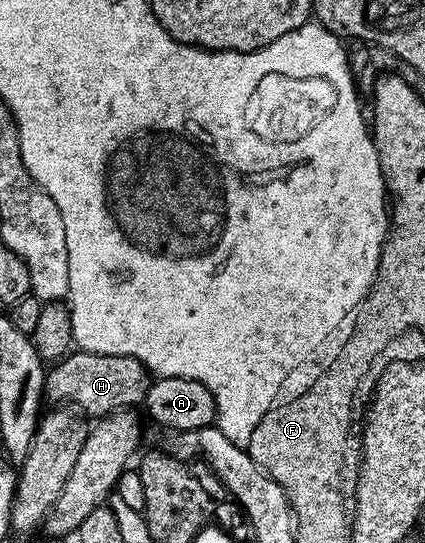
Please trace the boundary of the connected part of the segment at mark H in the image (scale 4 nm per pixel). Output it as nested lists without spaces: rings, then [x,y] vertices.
[[[78,349],[66,354],[46,373],[45,398],[53,404],[68,404],[82,415],[100,420],[116,410],[140,407],[149,391],[150,381],[149,369],[135,360],[135,356],[107,356]]]

